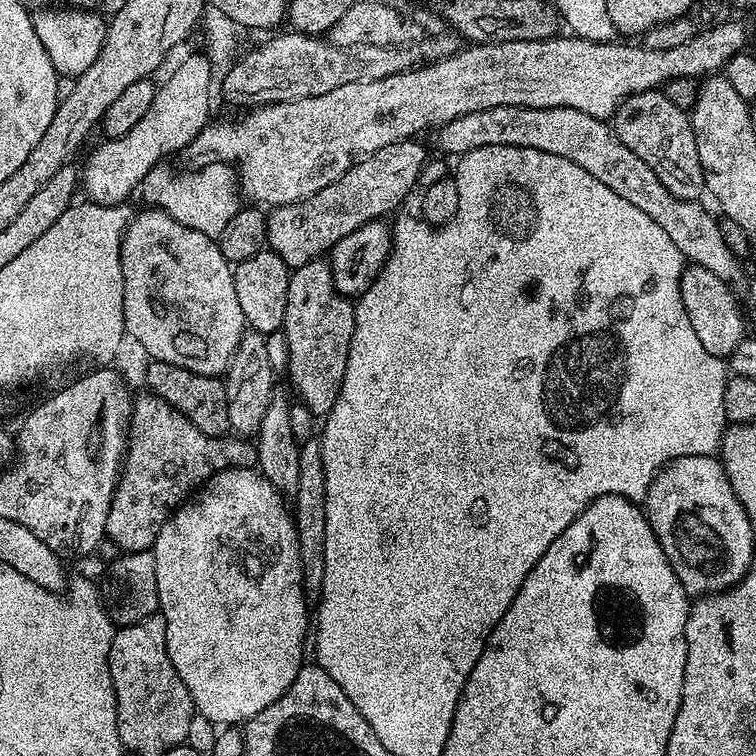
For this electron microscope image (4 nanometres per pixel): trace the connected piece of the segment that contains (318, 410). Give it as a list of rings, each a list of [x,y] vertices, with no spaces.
[[[327,259],[311,260],[291,269],[282,329],[289,348],[286,374],[292,379],[293,390],[300,395],[299,403],[309,408],[313,417],[323,418],[336,407],[355,325],[353,301],[336,291],[332,265]]]

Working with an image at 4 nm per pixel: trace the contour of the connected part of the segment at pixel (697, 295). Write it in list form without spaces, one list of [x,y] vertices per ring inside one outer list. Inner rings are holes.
[[[689,263],[680,275],[680,293],[682,306],[686,308],[686,318],[690,318],[690,326],[694,326],[698,342],[702,342],[702,350],[713,358],[730,357],[746,337],[744,316],[732,291],[722,278],[718,278],[718,274],[706,270],[706,266]]]

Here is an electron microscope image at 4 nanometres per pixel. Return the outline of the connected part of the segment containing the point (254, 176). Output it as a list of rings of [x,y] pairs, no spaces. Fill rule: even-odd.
[[[733,18],[722,22],[722,26],[714,26],[714,30],[706,30],[705,32],[697,31],[696,36],[690,38],[690,42],[686,42],[682,46],[674,46],[671,50],[650,50],[636,42],[618,44],[619,42],[604,43],[602,41],[588,41],[573,34],[560,34],[551,40],[515,40],[514,42],[502,42],[501,44],[473,43],[471,46],[461,47],[460,51],[456,52],[450,58],[442,58],[433,64],[410,68],[406,72],[390,74],[386,78],[378,78],[378,82],[350,82],[346,86],[338,86],[338,90],[330,90],[330,94],[318,94],[314,98],[302,98],[301,100],[287,100],[281,104],[265,104],[257,107],[255,110],[245,111],[248,113],[246,113],[237,124],[232,120],[224,120],[221,124],[209,122],[194,138],[194,142],[188,145],[186,152],[187,155],[201,156],[201,161],[204,162],[223,162],[225,165],[234,166],[235,171],[238,173],[239,191],[243,193],[247,199],[248,196],[252,199],[249,201],[255,202],[260,206],[289,204],[295,200],[303,200],[305,196],[322,190],[322,186],[330,186],[330,182],[342,178],[342,174],[346,174],[346,170],[350,170],[357,160],[374,154],[378,150],[382,150],[382,146],[397,144],[399,140],[411,140],[417,134],[420,134],[416,132],[424,132],[427,128],[434,130],[440,125],[445,124],[447,120],[453,120],[455,116],[468,114],[474,110],[486,110],[490,106],[573,108],[574,110],[582,110],[582,114],[590,114],[599,120],[608,120],[609,118],[615,117],[616,106],[634,94],[651,92],[665,84],[669,84],[674,78],[680,78],[682,76],[707,78],[719,73],[726,66],[726,62],[730,62],[730,58],[734,58],[734,54],[745,51],[747,44],[744,43],[747,42],[748,36],[744,33],[744,28],[739,24],[738,20],[739,19]]]

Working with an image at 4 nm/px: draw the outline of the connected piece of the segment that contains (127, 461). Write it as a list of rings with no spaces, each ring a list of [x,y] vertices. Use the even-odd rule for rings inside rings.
[[[151,394],[137,395],[132,405],[132,418],[128,426],[128,447],[124,454],[124,462],[120,469],[120,479],[116,481],[116,492],[112,495],[112,505],[110,506],[110,514],[106,518],[106,536],[110,541],[120,547],[124,552],[147,552],[151,549],[152,543],[158,538],[158,534],[162,530],[162,526],[168,517],[188,499],[189,495],[196,491],[201,484],[207,484],[211,476],[216,476],[220,472],[226,471],[228,468],[256,468],[256,446],[251,439],[241,438],[235,434],[225,434],[222,436],[211,436],[210,434],[202,434],[202,430],[198,430],[198,426],[194,426],[194,422],[190,422],[181,414],[177,408],[171,408],[162,398]]]

